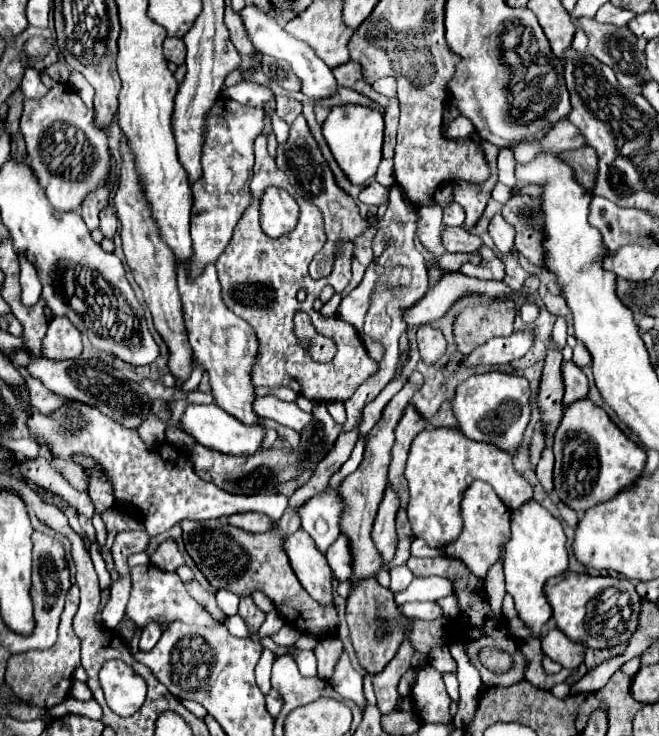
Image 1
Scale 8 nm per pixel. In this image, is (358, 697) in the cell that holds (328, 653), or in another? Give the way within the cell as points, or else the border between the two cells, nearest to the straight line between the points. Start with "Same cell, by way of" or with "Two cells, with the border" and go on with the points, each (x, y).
Two cells, with the border (329, 681), (330, 677), (332, 677), (332, 675), (334, 674), (337, 660), (339, 660), (339, 658), (341, 657), (342, 651)

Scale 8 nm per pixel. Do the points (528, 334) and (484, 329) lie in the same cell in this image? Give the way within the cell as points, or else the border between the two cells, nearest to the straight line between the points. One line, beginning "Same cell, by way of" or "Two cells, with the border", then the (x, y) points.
Two cells, with the border (467, 354), (470, 354), (474, 349), (476, 349), (476, 347), (483, 345), (492, 337), (508, 336), (509, 334), (512, 334), (513, 331)

